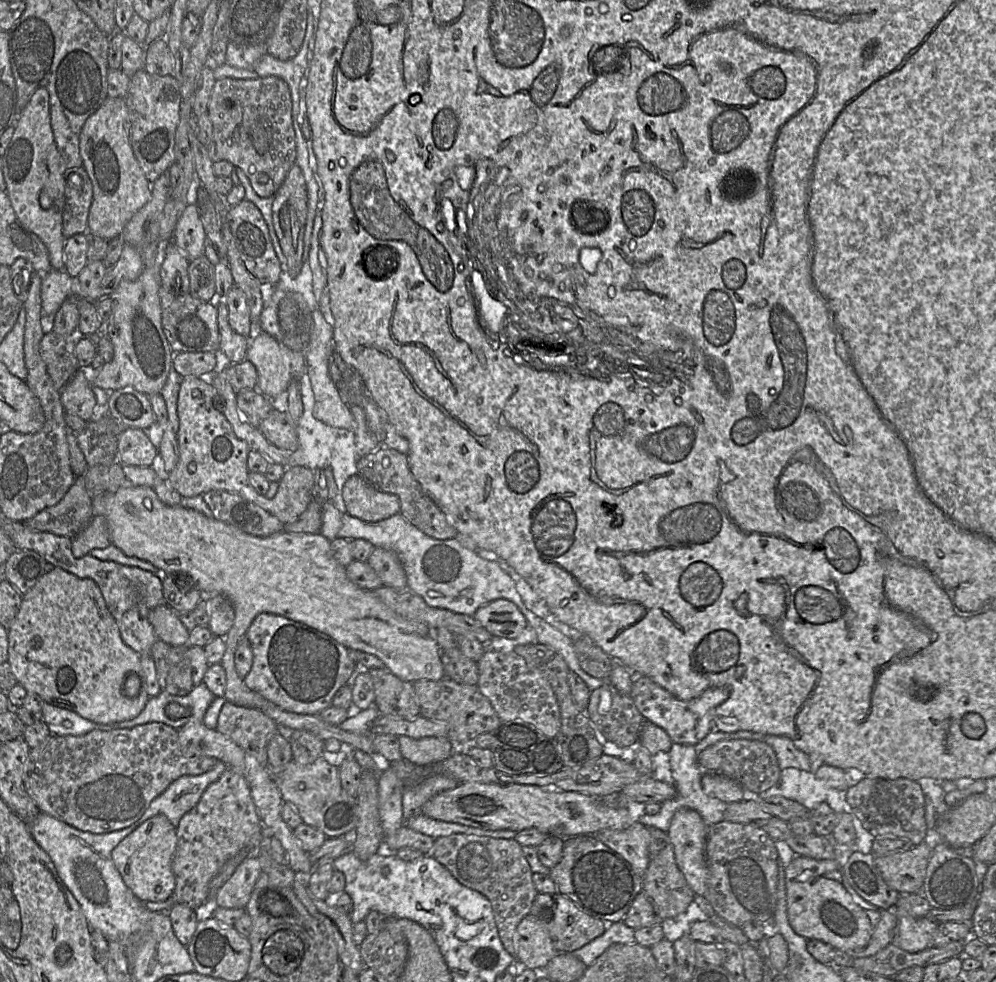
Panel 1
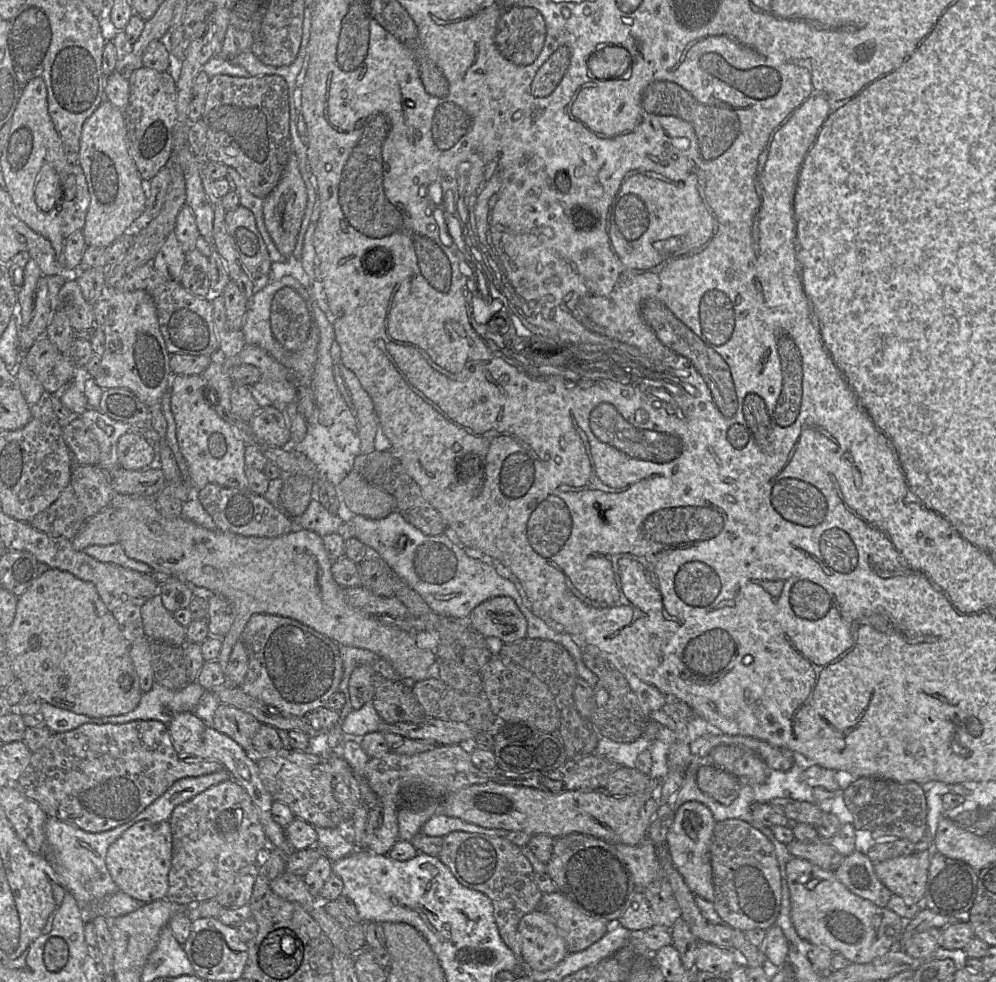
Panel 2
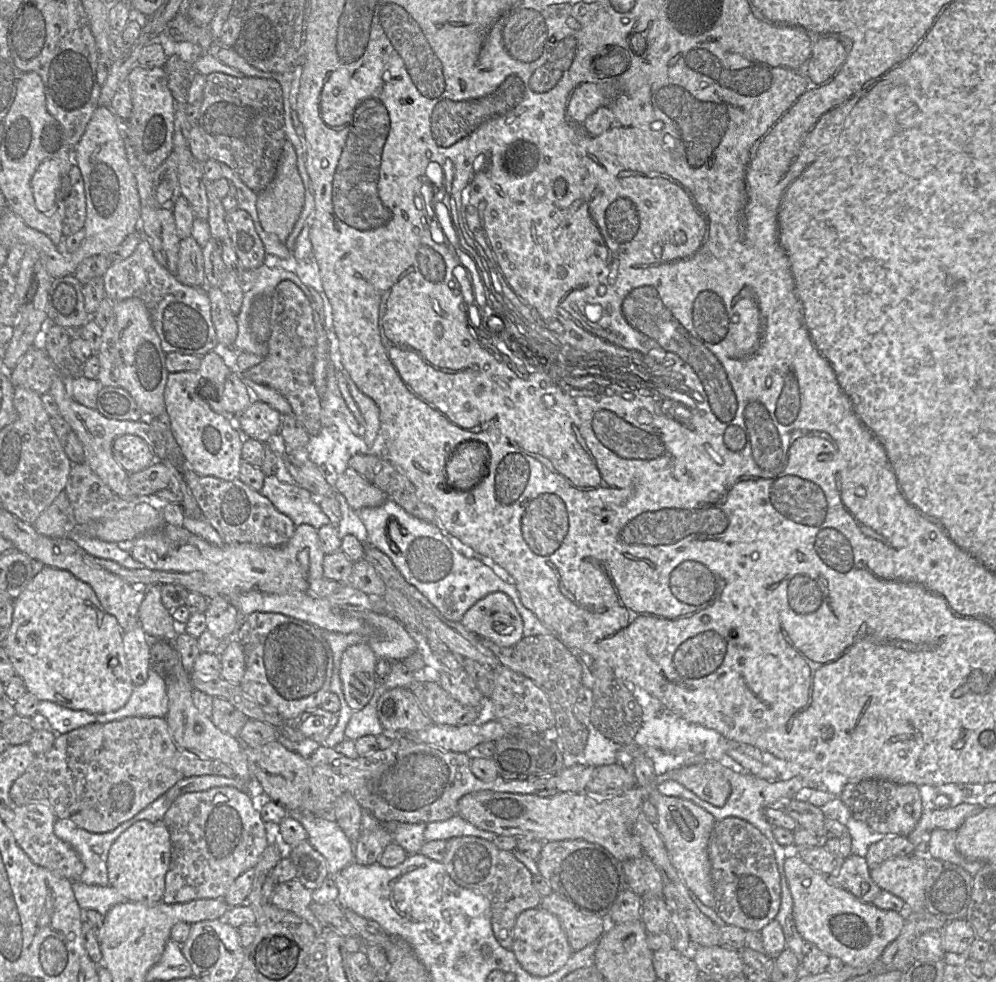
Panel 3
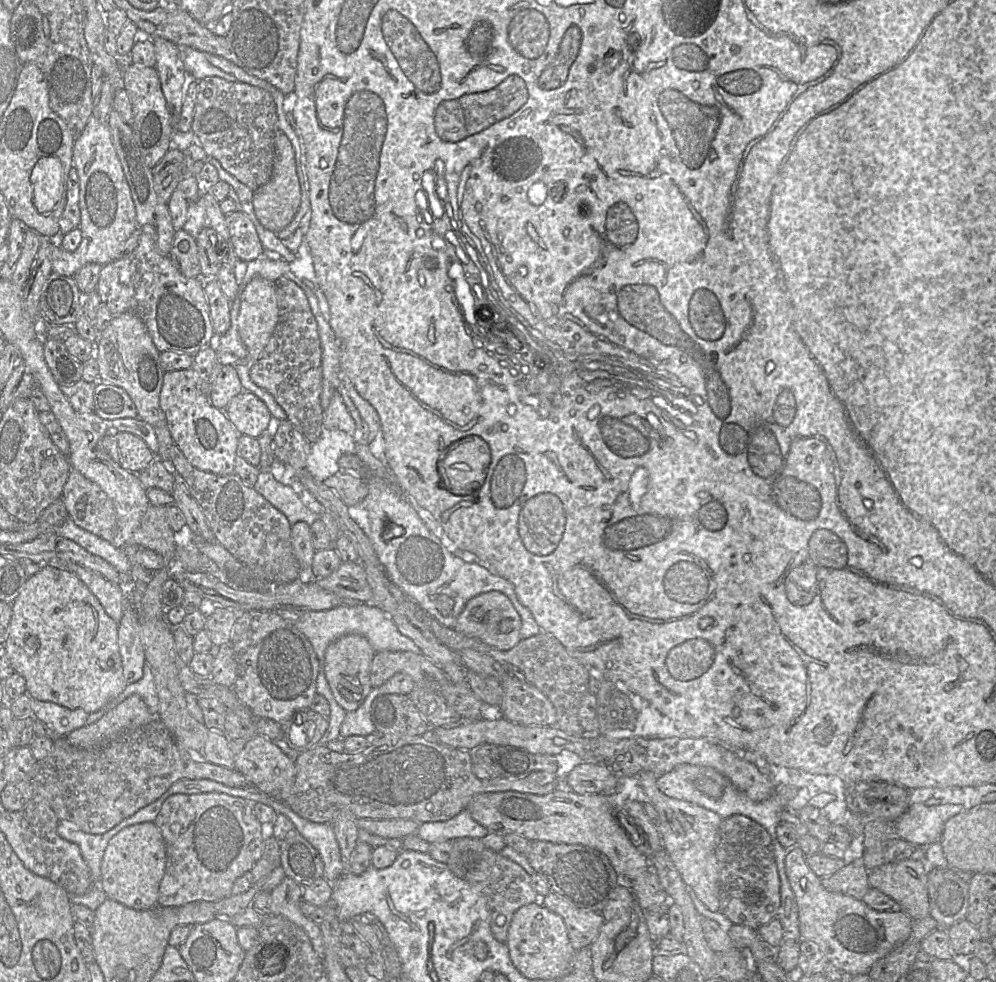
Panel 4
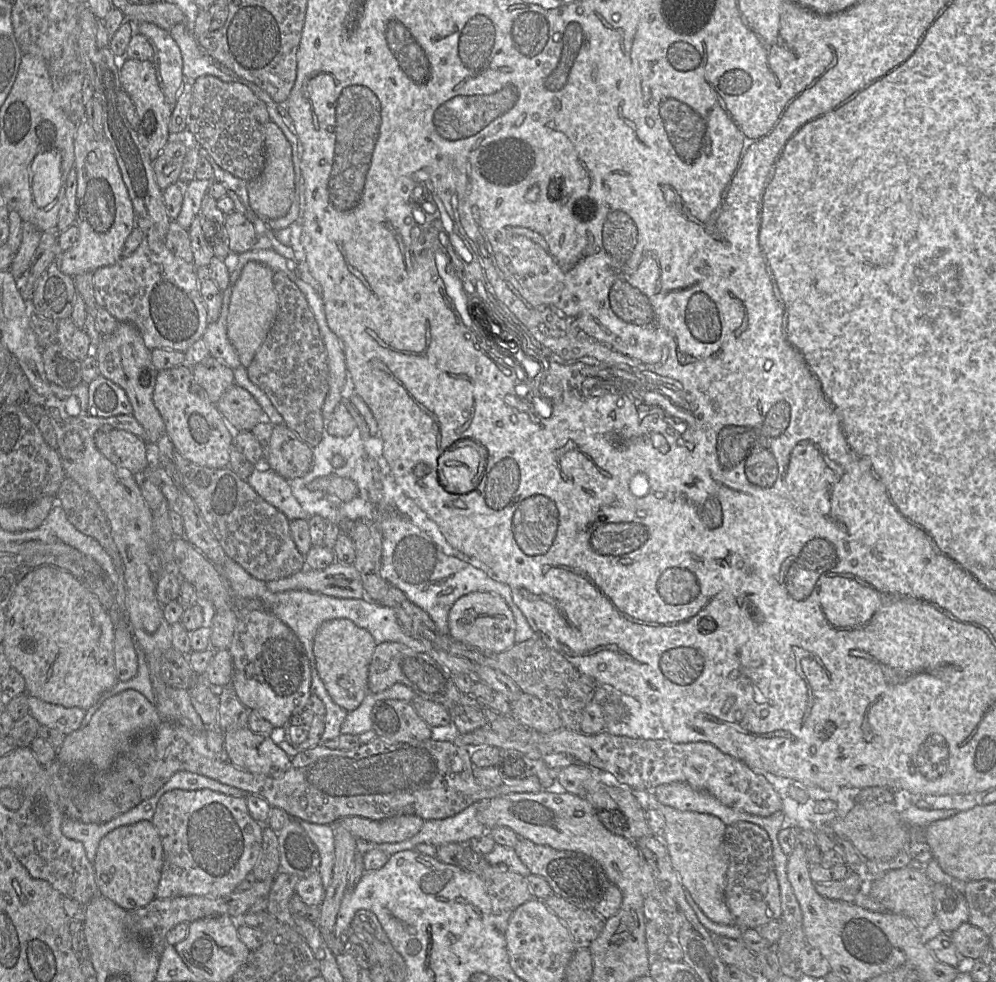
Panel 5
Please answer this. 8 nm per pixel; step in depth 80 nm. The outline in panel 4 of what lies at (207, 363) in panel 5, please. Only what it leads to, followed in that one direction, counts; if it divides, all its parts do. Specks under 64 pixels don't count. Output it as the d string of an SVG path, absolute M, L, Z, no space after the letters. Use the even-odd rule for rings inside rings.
M221 364L219 373L211 383L209 401L214 407L224 410L230 400L243 390L234 365Z

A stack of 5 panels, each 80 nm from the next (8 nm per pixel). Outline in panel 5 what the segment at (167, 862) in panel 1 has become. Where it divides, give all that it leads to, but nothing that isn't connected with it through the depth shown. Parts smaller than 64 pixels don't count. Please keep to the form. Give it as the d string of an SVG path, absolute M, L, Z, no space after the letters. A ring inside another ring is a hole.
M151 821L118 827L100 841L93 862L98 894L125 911L142 908L156 898L163 862L162 841Z

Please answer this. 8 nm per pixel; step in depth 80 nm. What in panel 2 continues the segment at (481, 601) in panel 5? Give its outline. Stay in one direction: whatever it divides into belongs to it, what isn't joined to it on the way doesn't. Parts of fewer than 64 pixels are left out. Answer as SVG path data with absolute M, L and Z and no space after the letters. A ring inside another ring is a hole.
M496 596L476 606L468 617L470 627L484 637L495 637L504 644L511 644L527 637L527 621L509 596Z

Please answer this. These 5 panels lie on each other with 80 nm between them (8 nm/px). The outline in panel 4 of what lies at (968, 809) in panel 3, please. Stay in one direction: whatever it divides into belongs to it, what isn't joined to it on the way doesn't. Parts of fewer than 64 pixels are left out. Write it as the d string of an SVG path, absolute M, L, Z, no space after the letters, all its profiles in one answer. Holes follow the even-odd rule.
M911 803L895 822L896 836L914 846L930 845L941 839L945 823L965 809L961 804L926 806Z

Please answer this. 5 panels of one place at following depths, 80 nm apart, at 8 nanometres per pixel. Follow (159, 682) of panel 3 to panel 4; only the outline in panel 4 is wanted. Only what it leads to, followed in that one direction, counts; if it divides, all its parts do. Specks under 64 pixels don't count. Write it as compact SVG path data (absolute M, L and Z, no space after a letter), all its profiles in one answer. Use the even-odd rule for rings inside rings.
M145 662L144 664L142 678L137 682L127 684L123 692L119 694L114 700L110 701L102 709L90 713L87 718L87 725L99 720L107 711L113 709L116 705L133 694L139 695L147 705L149 711L153 715L158 716L159 698L155 688L152 668L148 662Z

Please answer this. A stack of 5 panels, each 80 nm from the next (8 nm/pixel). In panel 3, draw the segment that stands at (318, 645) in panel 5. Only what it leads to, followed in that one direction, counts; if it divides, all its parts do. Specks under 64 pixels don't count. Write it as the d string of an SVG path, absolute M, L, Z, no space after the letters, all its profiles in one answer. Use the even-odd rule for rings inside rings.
M367 643L351 645L342 655L338 673L344 699L353 712L363 709L373 696L378 659Z

